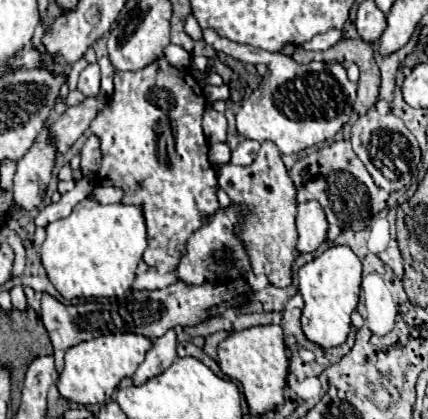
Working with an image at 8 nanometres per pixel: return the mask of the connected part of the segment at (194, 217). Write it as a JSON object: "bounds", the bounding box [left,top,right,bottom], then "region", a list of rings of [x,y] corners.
{"bounds":[90,58,220,274],"region":[[[160,58],[136,72],[116,72],[114,94],[90,124],[90,132],[96,134],[102,142],[98,182],[122,188],[122,204],[142,206],[142,216],[148,228],[148,248],[144,252],[144,262],[154,266],[160,274],[174,272],[178,268],[190,234],[202,228],[220,208],[218,172],[208,160],[208,140],[202,132],[204,110],[206,98],[192,72],[178,70]]]}

